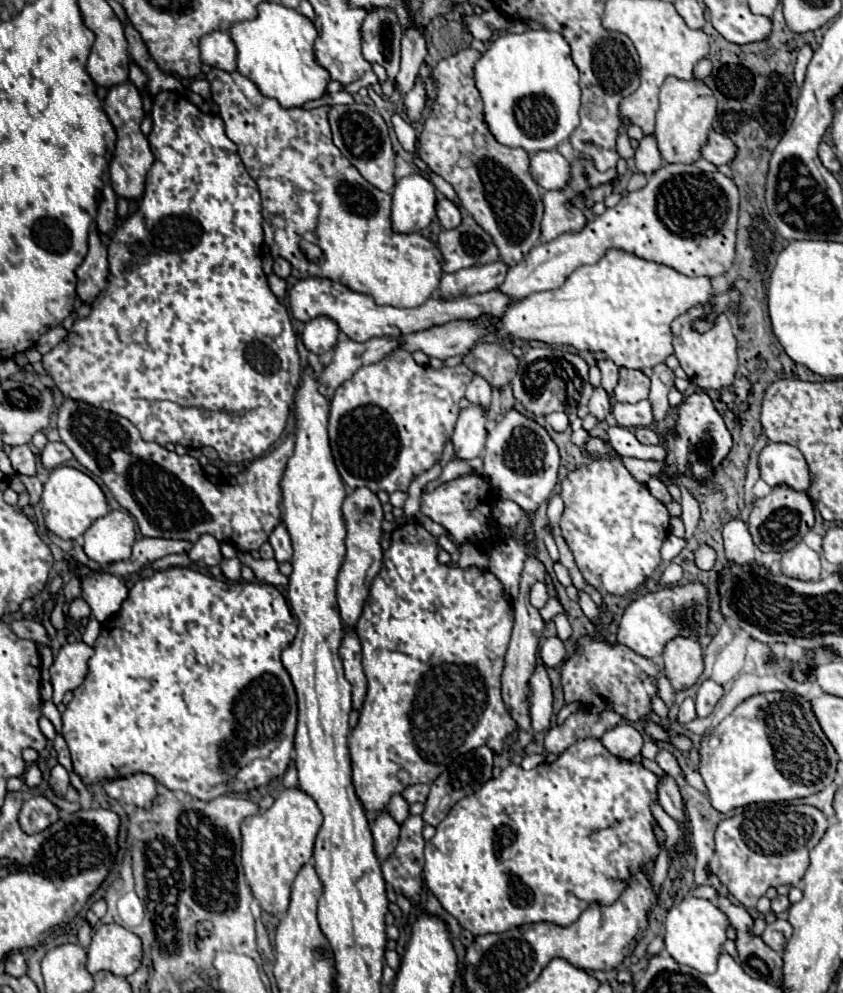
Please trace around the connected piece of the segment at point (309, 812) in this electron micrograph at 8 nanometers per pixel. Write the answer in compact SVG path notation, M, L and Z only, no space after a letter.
M294 786L284 788L268 810L248 816L242 822L244 874L256 900L268 914L284 914L288 910L292 882L300 868L312 860L312 846L320 830L320 818L322 814L314 798Z

